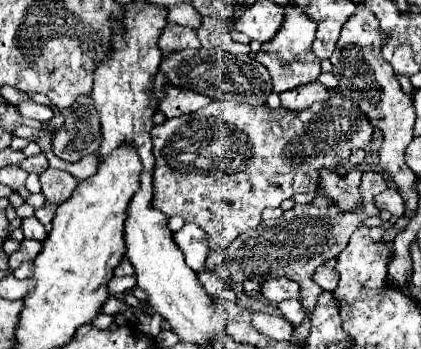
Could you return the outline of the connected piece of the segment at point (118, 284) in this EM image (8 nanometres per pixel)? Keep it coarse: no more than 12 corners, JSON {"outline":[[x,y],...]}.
{"outline":[[112,277],[110,295],[118,295],[136,285],[136,277]]}

